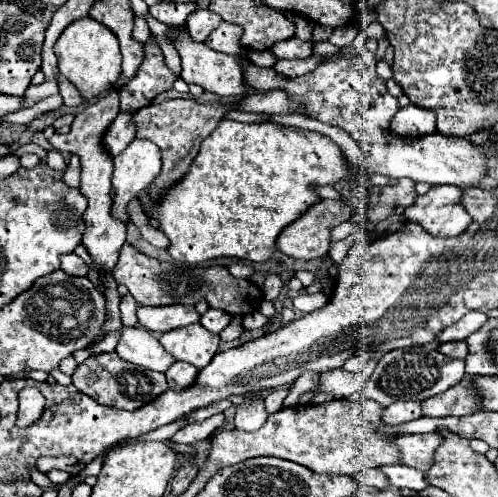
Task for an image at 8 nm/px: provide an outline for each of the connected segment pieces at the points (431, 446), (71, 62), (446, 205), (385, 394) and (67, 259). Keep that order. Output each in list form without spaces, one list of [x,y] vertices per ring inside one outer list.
[[[427,432],[427,434],[403,434],[397,438],[397,446],[403,454],[401,464],[413,466],[417,470],[429,470],[433,466],[433,454],[437,446],[441,446],[443,434],[441,432]]]
[[[89,16],[71,22],[55,44],[55,54],[59,60],[59,72],[81,92],[85,100],[99,96],[103,90],[109,90],[121,76],[121,52],[117,38],[111,30],[105,30],[99,22],[89,20]]]
[[[431,186],[427,194],[419,196],[413,206],[405,208],[403,214],[409,222],[421,224],[429,234],[437,238],[459,238],[471,226],[471,216],[461,206],[461,190],[455,186]]]
[[[409,346],[405,350],[393,350],[383,354],[371,378],[365,382],[363,398],[375,400],[381,406],[389,406],[397,400],[425,400],[435,394],[445,392],[461,382],[465,376],[465,362],[453,360],[441,354],[439,350],[431,350],[425,346]]]
[[[75,252],[61,256],[61,270],[65,270],[71,276],[87,276],[87,272],[89,272],[87,264]]]

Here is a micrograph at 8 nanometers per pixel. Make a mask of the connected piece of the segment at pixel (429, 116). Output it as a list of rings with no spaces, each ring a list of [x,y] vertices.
[[[413,104],[399,108],[399,112],[391,120],[391,134],[399,134],[401,138],[421,138],[425,134],[435,134],[435,116],[433,110],[417,108]]]

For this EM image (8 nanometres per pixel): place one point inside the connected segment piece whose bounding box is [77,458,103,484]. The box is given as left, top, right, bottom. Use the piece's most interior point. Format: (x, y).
(93, 469)

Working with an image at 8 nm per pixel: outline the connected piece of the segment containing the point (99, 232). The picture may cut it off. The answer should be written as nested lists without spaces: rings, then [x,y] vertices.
[[[111,90],[107,96],[99,98],[95,104],[87,106],[82,112],[78,113],[71,124],[71,132],[65,136],[55,134],[49,142],[57,150],[67,150],[73,152],[80,158],[81,163],[81,194],[89,200],[89,206],[85,210],[85,236],[83,244],[87,252],[93,258],[93,264],[97,270],[113,270],[117,262],[119,248],[125,244],[125,224],[117,222],[111,214],[111,174],[113,174],[113,156],[101,146],[101,138],[105,136],[105,130],[109,128],[109,122],[119,114],[119,92]]]

